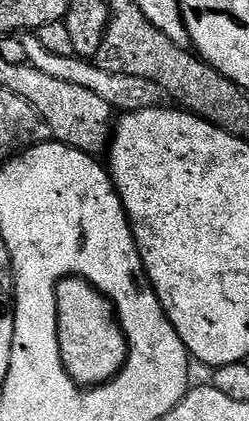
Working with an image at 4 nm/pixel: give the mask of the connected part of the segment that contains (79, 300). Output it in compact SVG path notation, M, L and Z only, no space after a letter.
M68 277L57 286L56 329L64 369L80 387L107 384L124 368L128 342L116 319L115 308L88 281Z

